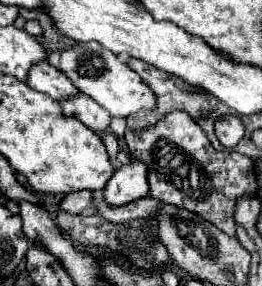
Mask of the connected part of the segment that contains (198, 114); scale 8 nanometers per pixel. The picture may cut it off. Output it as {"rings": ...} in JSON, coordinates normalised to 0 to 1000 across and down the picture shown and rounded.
{"rings":[[[504,203],[504,210],[489,217],[489,231],[496,231],[511,252],[527,252],[534,273],[542,273],[542,280],[588,315],[588,329],[603,336],[603,364],[595,364],[588,385],[542,385],[542,392],[504,399],[504,406],[489,413],[489,455],[511,455],[511,462],[550,455],[550,448],[595,434],[611,413],[626,413],[626,406],[649,399],[656,385],[702,385],[702,392],[718,392],[718,399],[771,441],[771,455],[794,469],[794,483],[824,483],[824,476],[817,476],[817,427],[824,427],[824,413],[847,406],[847,399],[878,399],[878,385],[870,385],[847,357],[832,357],[832,350],[809,343],[802,329],[786,329],[786,322],[771,322],[771,315],[756,315],[756,308],[710,294],[695,273],[672,273],[672,266],[656,266],[656,259],[626,259],[618,245],[595,245],[588,231],[565,231],[557,217],[527,217],[519,203]]]}

